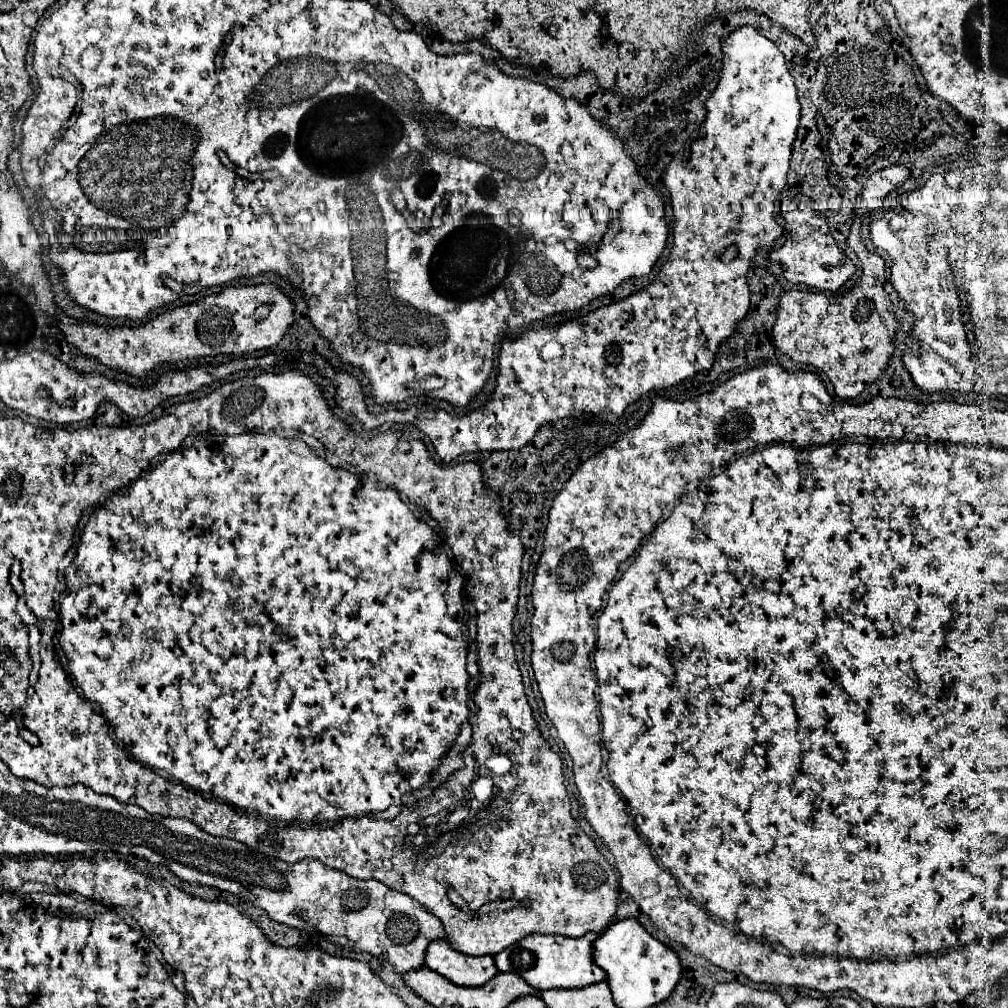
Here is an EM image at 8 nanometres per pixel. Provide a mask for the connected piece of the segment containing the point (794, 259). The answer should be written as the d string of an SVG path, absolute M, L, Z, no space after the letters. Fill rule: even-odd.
M803 194L797 196L799 208L795 208L793 212L781 214L789 225L789 236L785 236L785 242L779 248L769 250L769 272L779 276L779 278L787 278L791 282L799 282L799 284L807 284L811 288L817 288L821 292L837 292L853 274L855 274L855 264L839 250L839 246L835 244L831 232L829 232L829 224L827 218L811 208L809 198L805 198Z

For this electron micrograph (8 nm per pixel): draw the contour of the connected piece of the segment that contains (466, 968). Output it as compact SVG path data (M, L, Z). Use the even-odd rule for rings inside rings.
M433 940L427 946L425 966L457 986L481 986L497 974L491 956L461 954L447 940Z

